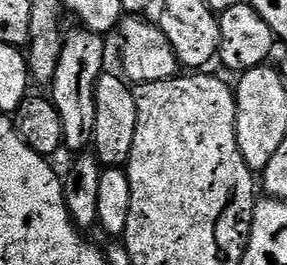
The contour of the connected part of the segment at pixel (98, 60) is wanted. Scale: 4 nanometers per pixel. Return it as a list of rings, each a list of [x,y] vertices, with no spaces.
[[[81,26],[75,29],[75,32],[65,33],[54,78],[48,85],[48,96],[53,100],[60,116],[63,145],[67,149],[70,147],[74,154],[78,154],[85,149],[82,148],[85,144],[87,147],[92,136],[90,127],[94,122],[94,83],[103,68],[102,48],[98,45],[99,37]]]

